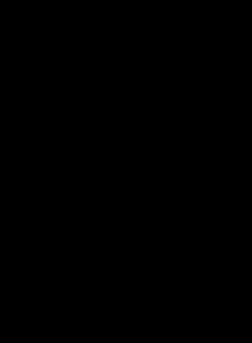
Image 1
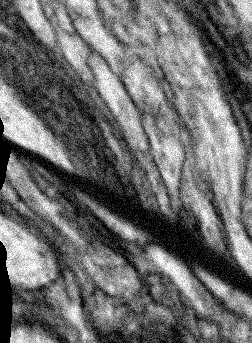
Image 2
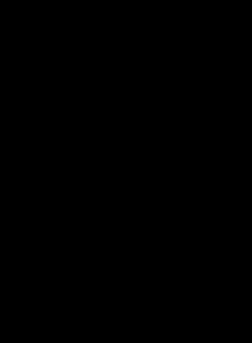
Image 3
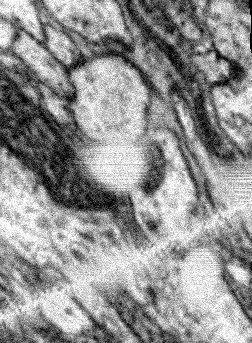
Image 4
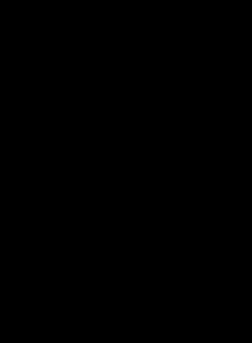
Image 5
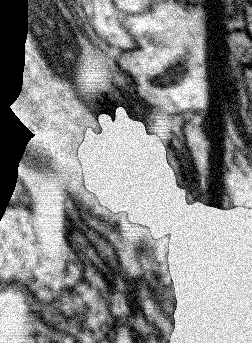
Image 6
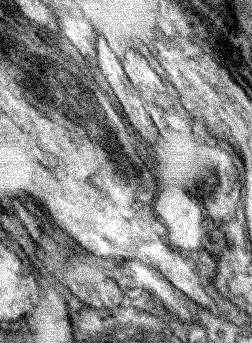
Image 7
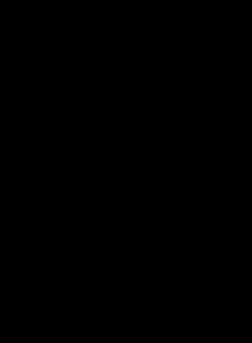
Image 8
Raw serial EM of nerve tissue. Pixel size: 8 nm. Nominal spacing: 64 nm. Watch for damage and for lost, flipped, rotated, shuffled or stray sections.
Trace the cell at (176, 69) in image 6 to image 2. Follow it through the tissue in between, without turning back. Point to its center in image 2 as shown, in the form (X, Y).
(168, 157)

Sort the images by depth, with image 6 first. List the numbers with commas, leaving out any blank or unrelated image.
6, 4, 2, 7

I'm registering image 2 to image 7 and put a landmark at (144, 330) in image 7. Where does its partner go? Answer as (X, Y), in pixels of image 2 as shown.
(158, 321)

